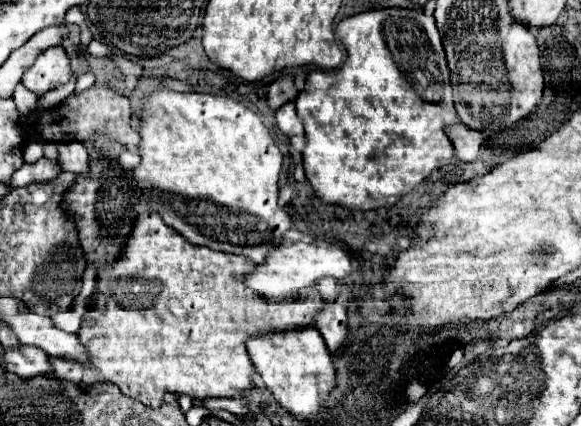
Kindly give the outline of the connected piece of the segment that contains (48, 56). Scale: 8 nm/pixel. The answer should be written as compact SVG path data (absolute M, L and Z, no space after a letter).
M62 46L46 48L38 54L34 64L24 72L22 84L36 92L36 96L44 96L46 92L66 84L70 80L70 60Z

